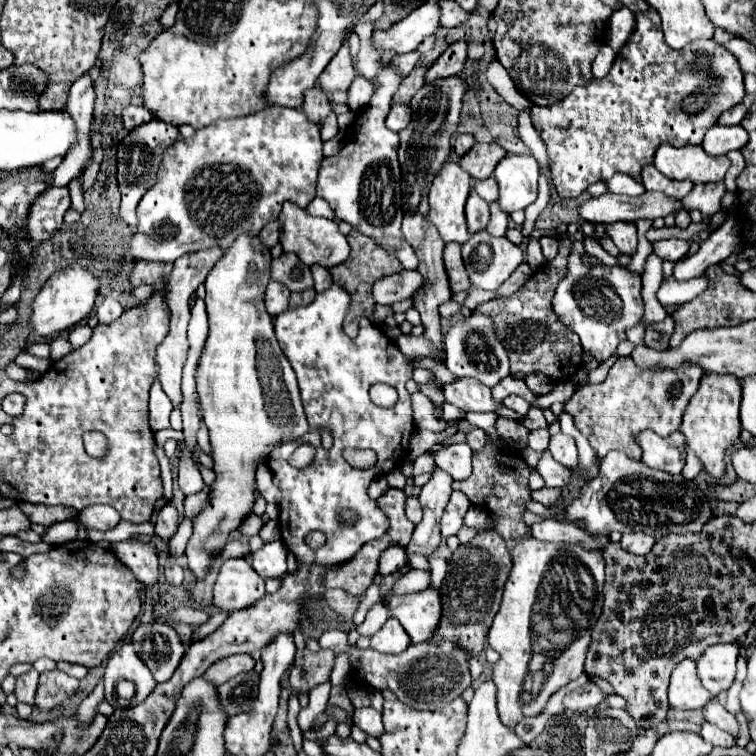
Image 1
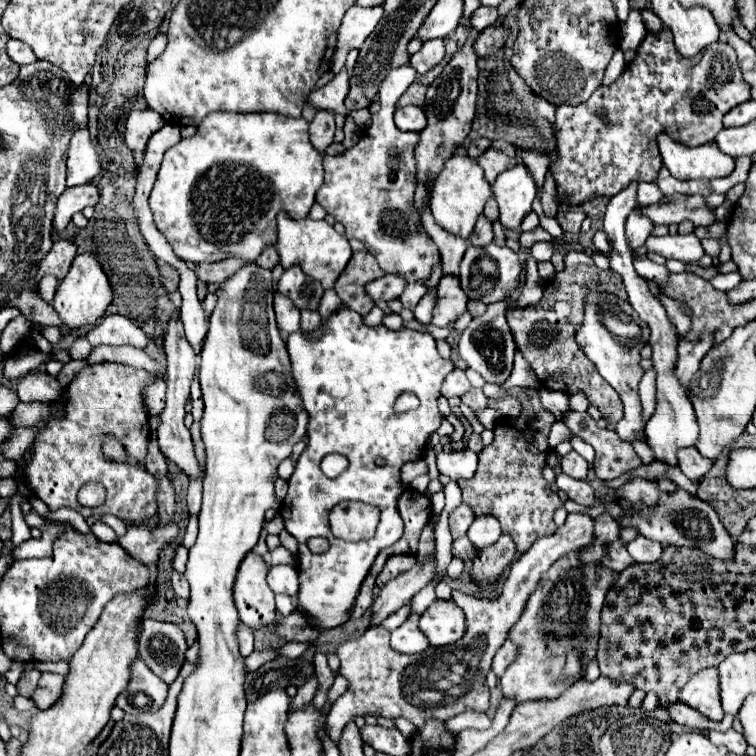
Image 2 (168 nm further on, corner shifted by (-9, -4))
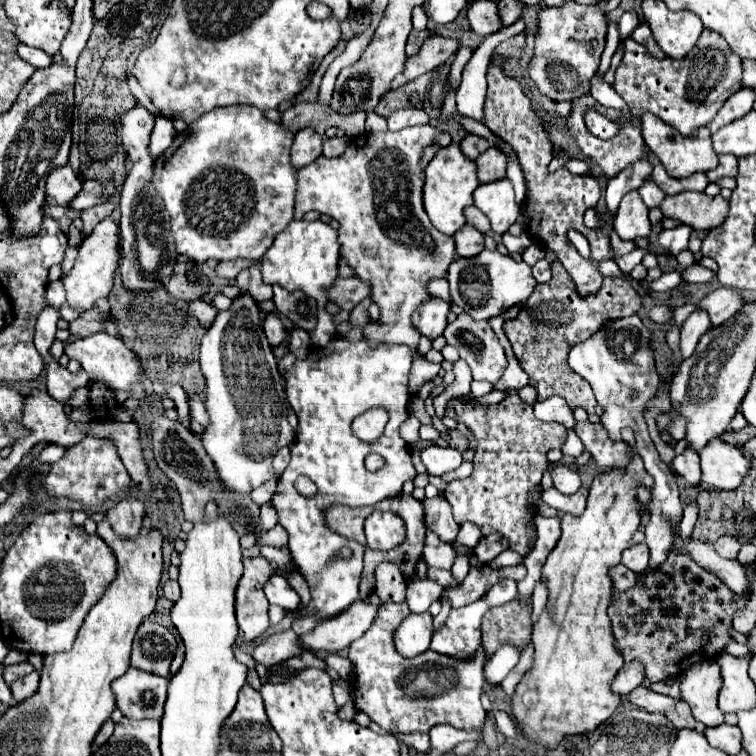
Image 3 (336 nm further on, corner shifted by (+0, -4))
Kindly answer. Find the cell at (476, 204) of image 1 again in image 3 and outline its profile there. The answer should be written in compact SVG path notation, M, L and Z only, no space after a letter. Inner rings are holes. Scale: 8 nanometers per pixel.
M469 224L463 226L459 232L455 232L453 240L455 240L457 256L471 258L471 256L477 256L483 250L483 234L479 234L479 230L475 230Z

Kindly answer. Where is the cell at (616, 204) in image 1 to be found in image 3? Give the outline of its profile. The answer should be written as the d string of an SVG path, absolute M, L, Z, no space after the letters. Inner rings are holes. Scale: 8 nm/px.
M681 192L665 196L659 204L665 218L675 218L695 230L711 230L727 218L727 200L723 196L707 196L697 192Z

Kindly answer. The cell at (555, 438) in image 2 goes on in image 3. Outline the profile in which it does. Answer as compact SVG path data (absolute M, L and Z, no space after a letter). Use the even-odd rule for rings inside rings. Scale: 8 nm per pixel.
M567 430L567 440L565 440L561 452L569 454L569 456L581 456L583 454L583 444L573 430Z

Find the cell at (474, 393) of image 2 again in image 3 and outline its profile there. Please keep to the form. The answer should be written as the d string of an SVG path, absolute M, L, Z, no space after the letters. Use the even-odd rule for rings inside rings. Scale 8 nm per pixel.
M457 360L457 362L453 364L453 374L455 374L453 384L447 386L447 388L433 400L433 406L435 406L439 418L443 416L445 406L447 406L449 402L453 402L453 400L457 400L457 398L461 398L461 396L467 396L467 394L471 392L471 382L473 382L473 378L471 378L471 370L467 368L467 364L465 364L463 360Z

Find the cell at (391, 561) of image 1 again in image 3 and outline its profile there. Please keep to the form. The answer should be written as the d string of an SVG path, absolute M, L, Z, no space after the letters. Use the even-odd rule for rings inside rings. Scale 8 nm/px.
M381 562L375 570L375 594L381 602L405 602L405 588L407 580L397 564Z

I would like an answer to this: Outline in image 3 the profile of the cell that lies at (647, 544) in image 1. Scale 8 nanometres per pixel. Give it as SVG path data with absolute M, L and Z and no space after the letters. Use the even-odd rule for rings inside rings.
M635 544L623 552L621 560L627 568L631 568L635 574L643 574L649 566L649 556L647 556L647 546L645 544Z

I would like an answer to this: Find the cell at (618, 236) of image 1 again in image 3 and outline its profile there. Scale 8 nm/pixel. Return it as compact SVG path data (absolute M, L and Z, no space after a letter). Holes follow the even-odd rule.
M629 192L627 196L623 196L613 220L613 228L621 240L649 238L651 234L649 208L643 204L637 192Z

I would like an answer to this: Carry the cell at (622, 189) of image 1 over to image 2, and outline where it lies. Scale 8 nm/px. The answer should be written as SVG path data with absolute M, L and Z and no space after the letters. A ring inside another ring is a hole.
M640 182L640 186L638 186L638 204L648 206L648 204L654 204L656 200L660 200L660 198L662 198L662 192L660 192L660 188L656 188L654 182Z

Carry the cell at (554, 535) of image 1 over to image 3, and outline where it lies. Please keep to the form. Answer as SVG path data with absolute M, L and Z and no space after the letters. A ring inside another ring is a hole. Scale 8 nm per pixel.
M617 564L609 570L609 576L611 576L611 582L613 582L613 588L615 590L627 590L635 584L637 580L637 574L631 572L629 568L623 568L623 564Z

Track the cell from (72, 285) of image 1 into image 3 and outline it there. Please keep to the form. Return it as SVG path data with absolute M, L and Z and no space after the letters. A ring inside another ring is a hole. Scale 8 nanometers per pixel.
M105 218L95 226L95 230L83 240L79 246L79 256L75 260L75 266L67 276L61 278L61 284L67 292L67 302L71 308L85 312L95 306L97 300L107 298L113 288L113 276L119 260L119 226L113 218Z

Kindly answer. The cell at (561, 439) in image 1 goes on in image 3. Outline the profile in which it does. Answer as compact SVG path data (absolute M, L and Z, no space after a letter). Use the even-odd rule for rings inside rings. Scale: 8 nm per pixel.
M555 466L551 470L551 476L553 476L553 486L559 490L559 492L565 492L565 494L573 494L581 488L581 478L575 470L571 470L569 466Z

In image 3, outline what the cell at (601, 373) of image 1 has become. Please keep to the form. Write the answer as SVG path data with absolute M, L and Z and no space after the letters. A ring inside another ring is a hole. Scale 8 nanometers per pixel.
M725 286L713 290L711 294L707 294L697 304L697 308L703 308L705 312L709 312L709 318L711 318L713 326L723 324L725 320L729 320L743 306L745 306L745 300L741 298L741 294L737 290L725 288Z

